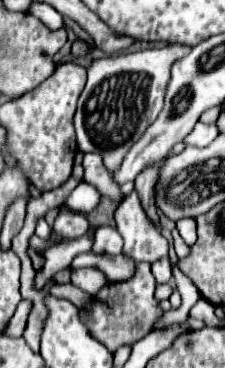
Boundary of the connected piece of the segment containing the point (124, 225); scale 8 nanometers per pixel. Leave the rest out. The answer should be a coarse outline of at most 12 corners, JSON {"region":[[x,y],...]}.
{"region":[[135,191],[115,221],[123,253],[153,263],[167,255],[167,239],[149,221]]}

